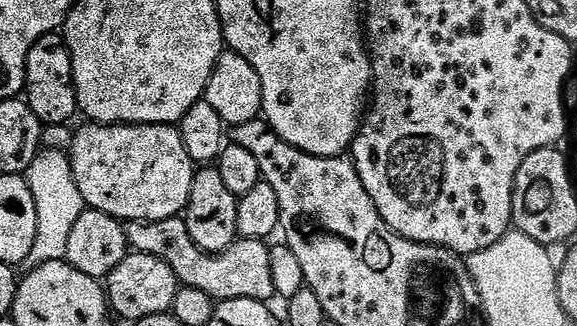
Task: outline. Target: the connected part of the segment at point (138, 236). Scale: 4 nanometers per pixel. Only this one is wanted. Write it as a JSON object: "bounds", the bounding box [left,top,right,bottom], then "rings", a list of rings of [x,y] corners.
{"bounds":[124,216,274,303],"rings":[[[180,216],[158,221],[127,221],[124,226],[125,238],[129,241],[132,252],[163,259],[163,263],[167,263],[167,267],[175,271],[182,286],[195,287],[195,291],[203,291],[214,302],[255,299],[269,303],[274,300],[270,246],[266,242],[239,239],[231,247],[227,247],[227,251],[204,253],[202,249],[195,247],[195,243],[187,235],[187,223]]]}

